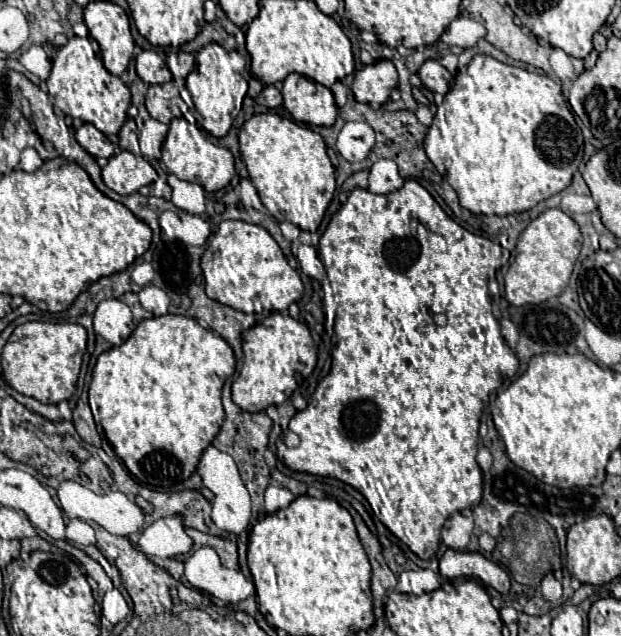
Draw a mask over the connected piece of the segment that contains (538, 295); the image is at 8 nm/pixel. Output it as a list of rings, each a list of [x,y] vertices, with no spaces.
[[[547,209],[533,219],[517,241],[515,263],[505,275],[505,297],[513,305],[543,303],[549,297],[561,295],[573,273],[575,259],[581,251],[583,237],[579,225],[561,209]]]

